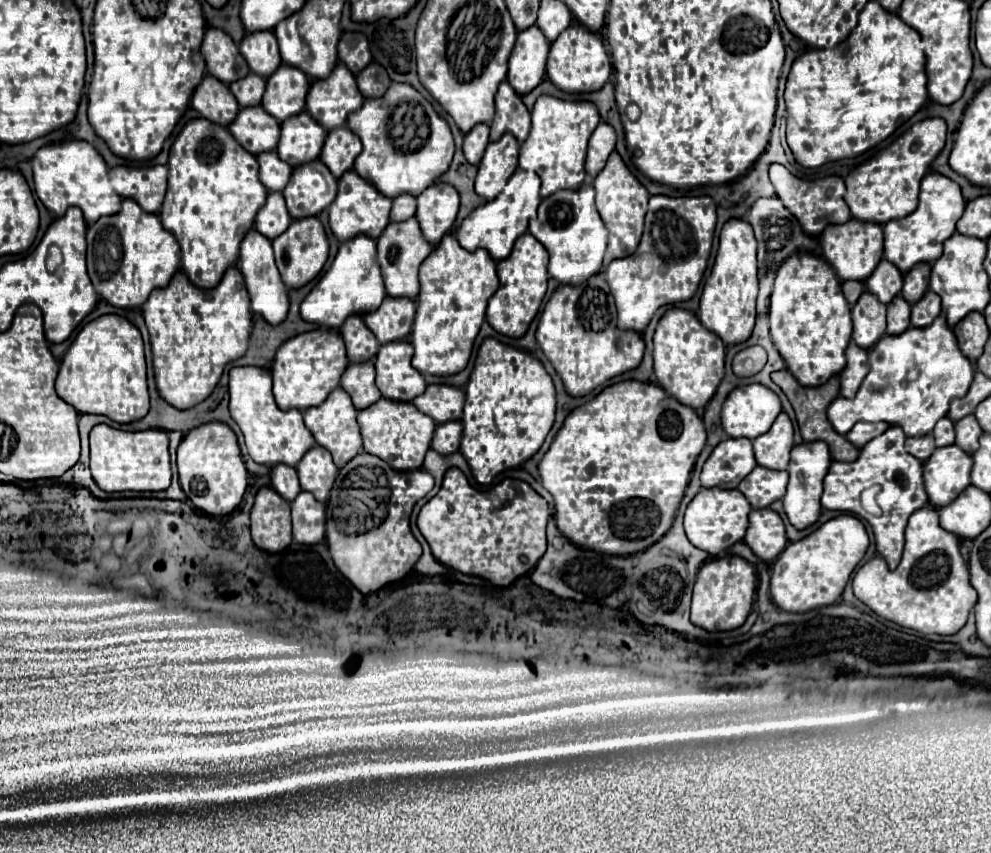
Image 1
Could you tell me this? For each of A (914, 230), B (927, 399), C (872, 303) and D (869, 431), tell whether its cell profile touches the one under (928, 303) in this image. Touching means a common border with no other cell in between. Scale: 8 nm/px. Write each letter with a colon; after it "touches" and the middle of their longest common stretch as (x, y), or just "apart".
A: apart
B: touches (929, 325)
C: apart
D: apart

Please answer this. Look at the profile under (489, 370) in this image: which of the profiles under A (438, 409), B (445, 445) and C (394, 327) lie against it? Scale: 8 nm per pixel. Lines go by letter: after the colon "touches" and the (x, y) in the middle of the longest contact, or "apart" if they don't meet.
A: touches (464, 404)
B: touches (461, 435)
C: apart

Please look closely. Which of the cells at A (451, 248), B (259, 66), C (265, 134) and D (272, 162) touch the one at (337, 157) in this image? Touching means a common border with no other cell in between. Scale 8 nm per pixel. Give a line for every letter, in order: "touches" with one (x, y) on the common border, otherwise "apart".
A: apart
B: apart
C: apart
D: apart

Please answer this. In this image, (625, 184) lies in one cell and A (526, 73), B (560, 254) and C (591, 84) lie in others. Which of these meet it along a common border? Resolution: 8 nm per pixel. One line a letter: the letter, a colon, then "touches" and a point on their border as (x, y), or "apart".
A: apart
B: touches (602, 221)
C: apart

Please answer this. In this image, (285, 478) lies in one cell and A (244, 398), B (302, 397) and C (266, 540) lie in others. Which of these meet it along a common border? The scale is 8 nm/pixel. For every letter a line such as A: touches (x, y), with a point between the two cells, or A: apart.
A: touches (283, 463)
B: apart
C: touches (280, 494)

